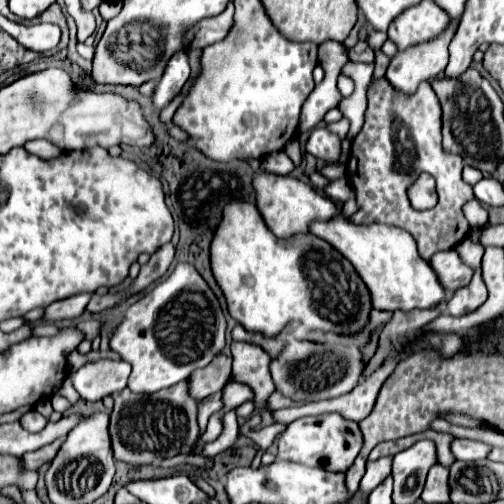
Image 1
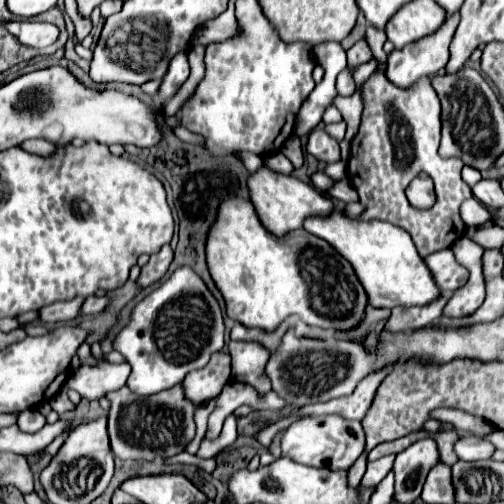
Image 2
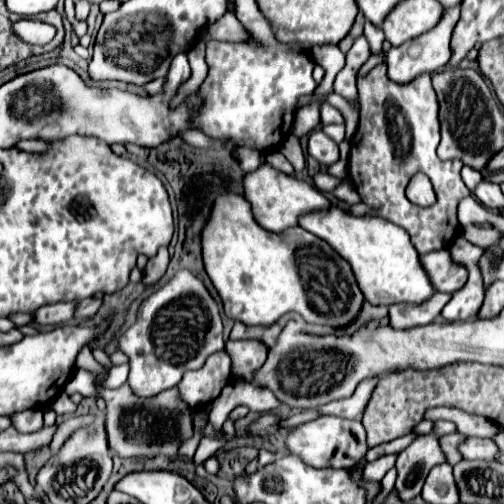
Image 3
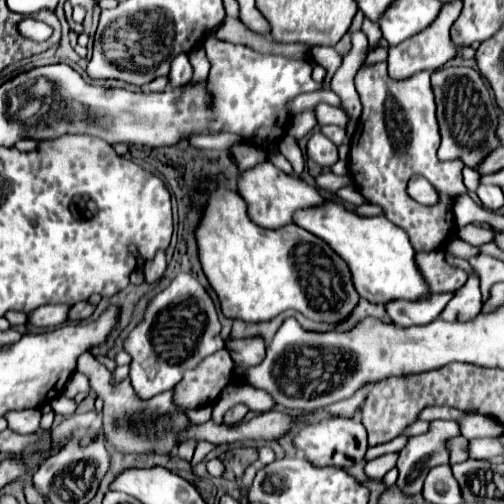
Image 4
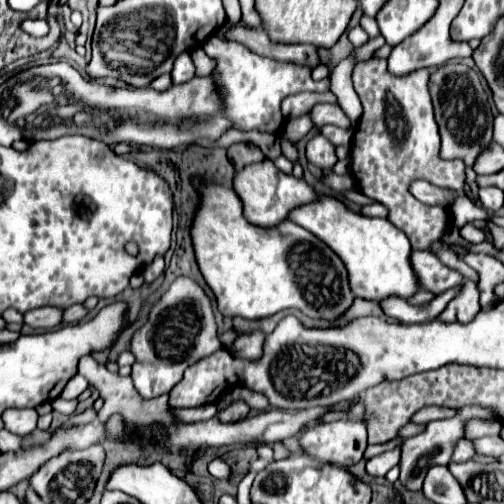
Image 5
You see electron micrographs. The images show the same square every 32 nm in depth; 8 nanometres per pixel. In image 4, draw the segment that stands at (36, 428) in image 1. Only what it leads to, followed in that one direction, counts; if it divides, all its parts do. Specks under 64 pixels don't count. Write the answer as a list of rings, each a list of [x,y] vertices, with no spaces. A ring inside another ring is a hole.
[[[24,410],[24,412],[8,412],[6,414],[8,428],[12,428],[14,432],[20,432],[20,434],[38,432],[40,430],[40,418],[42,418],[40,410]]]

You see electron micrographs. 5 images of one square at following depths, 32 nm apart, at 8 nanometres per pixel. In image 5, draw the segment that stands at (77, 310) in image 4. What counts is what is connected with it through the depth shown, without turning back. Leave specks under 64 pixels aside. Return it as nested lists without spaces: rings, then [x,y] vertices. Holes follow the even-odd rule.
[[[84,304],[70,306],[70,308],[64,310],[64,320],[62,320],[62,324],[76,324],[76,322],[84,320],[84,318],[88,316],[88,312],[90,312],[90,310],[88,310]]]

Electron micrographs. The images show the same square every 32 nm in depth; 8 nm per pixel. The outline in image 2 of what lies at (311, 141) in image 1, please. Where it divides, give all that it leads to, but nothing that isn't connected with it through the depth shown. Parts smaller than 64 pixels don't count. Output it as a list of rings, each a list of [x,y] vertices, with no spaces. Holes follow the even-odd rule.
[[[318,126],[318,128],[314,128],[314,130],[310,132],[306,150],[308,150],[308,154],[312,154],[316,160],[322,160],[322,162],[326,162],[326,164],[340,160],[338,140],[332,138],[322,126]]]

